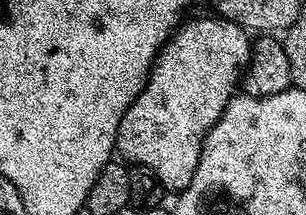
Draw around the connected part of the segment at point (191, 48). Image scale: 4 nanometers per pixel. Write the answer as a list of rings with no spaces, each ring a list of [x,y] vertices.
[[[219,16],[211,17],[189,17],[173,30],[171,38],[156,57],[142,92],[138,92],[134,104],[126,108],[122,124],[118,124],[116,150],[119,157],[132,166],[145,166],[156,171],[160,183],[168,192],[182,191],[188,187],[190,180],[194,180],[194,172],[202,156],[202,144],[210,128],[222,116],[228,101],[237,93],[242,68],[247,66],[248,57],[252,55],[252,42],[244,39],[247,38],[246,32],[241,26]]]

